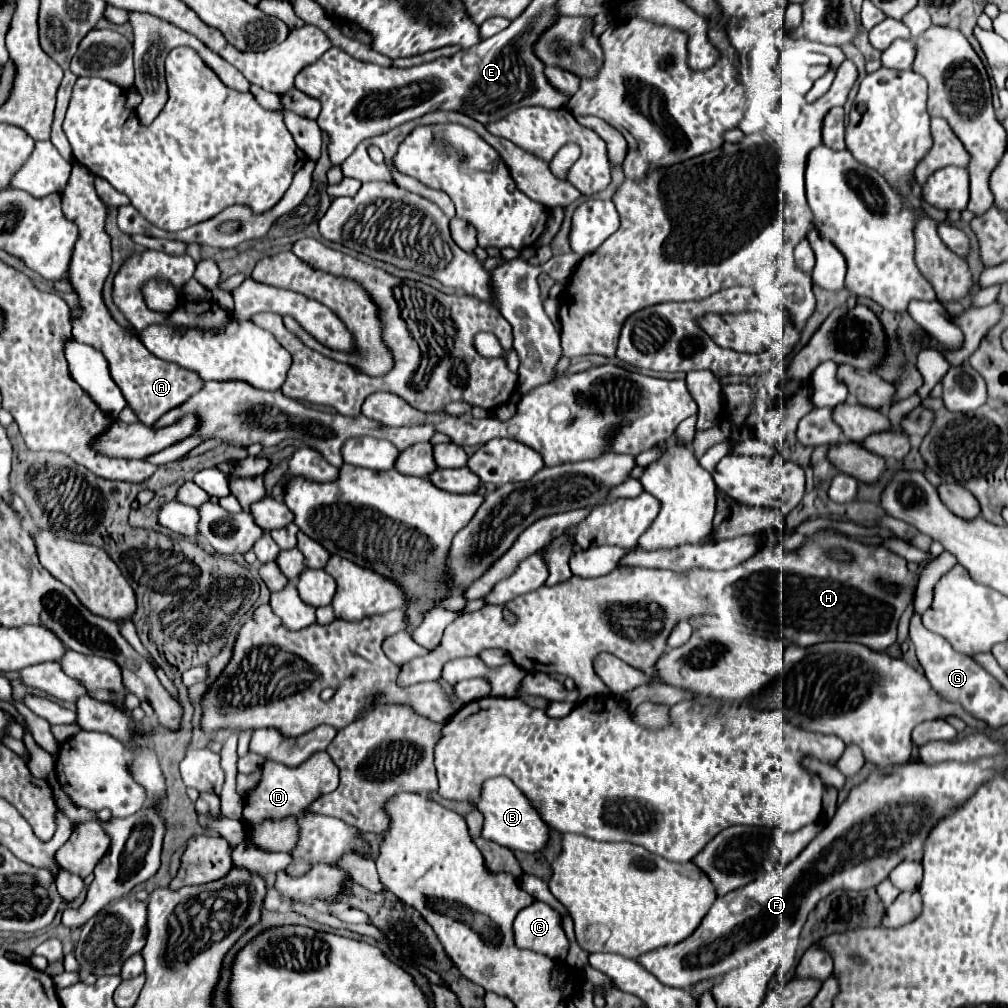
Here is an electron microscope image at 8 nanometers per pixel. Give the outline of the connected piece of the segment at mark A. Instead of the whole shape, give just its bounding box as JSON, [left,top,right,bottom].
[62,162,203,426]

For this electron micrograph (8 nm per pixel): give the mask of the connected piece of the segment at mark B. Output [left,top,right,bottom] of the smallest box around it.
[477,778,551,854]

